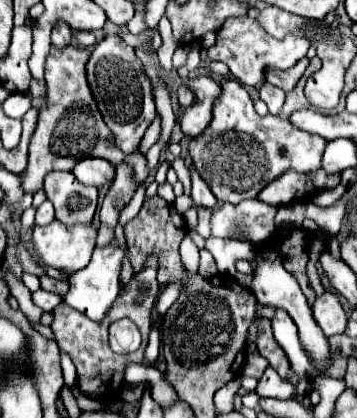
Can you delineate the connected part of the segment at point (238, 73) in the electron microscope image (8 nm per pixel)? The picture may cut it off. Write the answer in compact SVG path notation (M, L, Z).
M251 16L227 18L221 30L217 32L217 44L207 50L211 60L221 60L229 66L231 74L245 86L261 86L265 82L267 68L287 70L295 66L309 50L309 40L299 36L289 36L287 40L275 40L259 28L259 22Z

